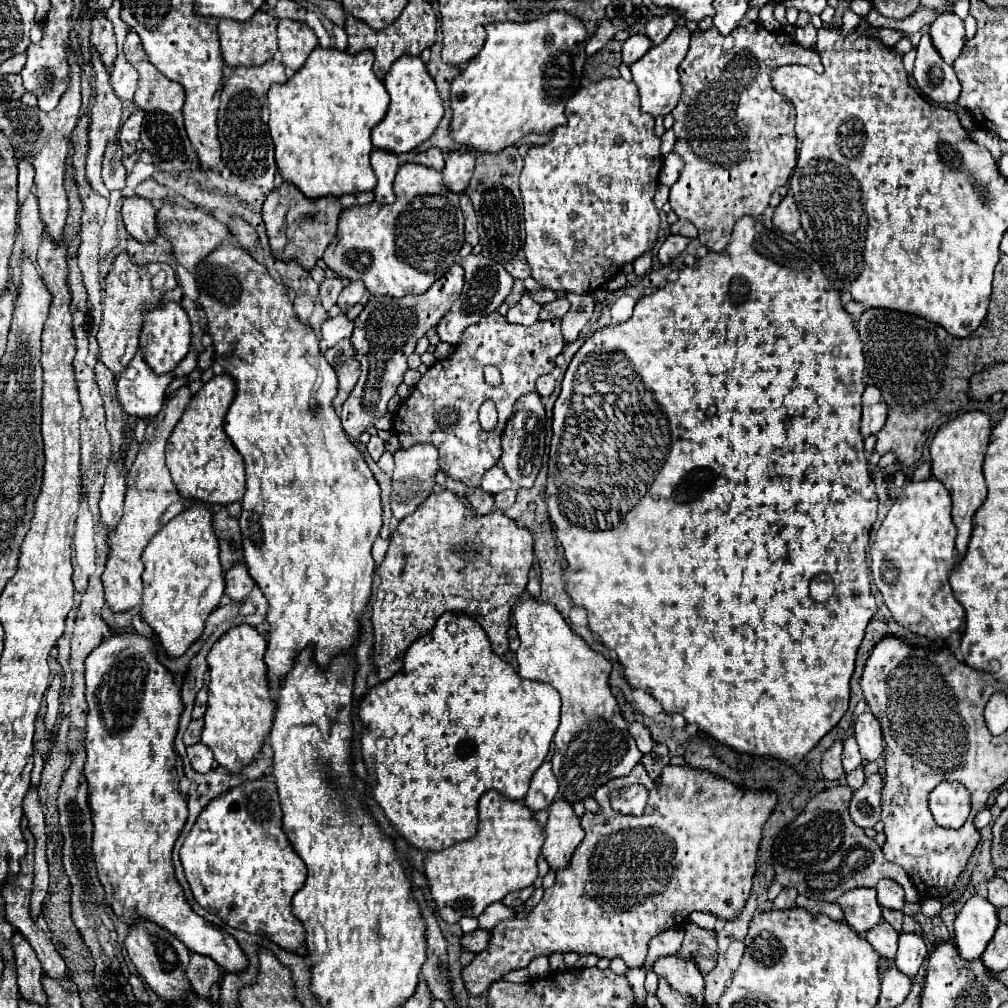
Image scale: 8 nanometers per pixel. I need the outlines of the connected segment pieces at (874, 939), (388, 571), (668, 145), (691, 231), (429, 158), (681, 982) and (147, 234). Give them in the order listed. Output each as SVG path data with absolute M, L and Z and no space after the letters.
M880 922L880 924L874 926L872 930L868 930L868 932L866 932L866 940L872 944L872 948L874 948L880 956L884 956L884 958L888 958L888 960L892 960L892 958L896 956L898 932L896 932L892 926L888 926L888 922Z
M442 490L442 492L432 492L418 508L414 514L406 516L400 520L398 528L394 530L394 534L390 536L390 548L386 552L386 558L382 562L382 568L378 568L378 574L380 574L380 586L376 590L376 600L372 602L372 624L374 624L374 656L376 656L376 666L378 666L378 678L380 680L388 680L392 678L400 668L402 668L402 656L406 652L406 648L420 636L428 634L434 626L436 626L436 620L444 614L444 612L466 612L470 618L474 618L482 628L484 632L488 634L490 638L490 644L492 644L492 650L502 656L506 650L508 650L508 636L506 636L506 630L510 624L510 610L512 610L512 604L514 600L524 592L526 588L526 582L528 582L528 572L532 568L532 560L534 560L534 554L532 554L532 534L518 526L514 520L506 518L500 510L496 512L490 512L490 514L476 514L474 508L470 506L470 502L466 498L460 498L456 496L454 492L448 492L448 490Z
M672 129L666 130L665 133L661 136L661 145L660 152L662 155L665 155L671 152L674 148L676 142L676 135Z
M678 220L676 224L672 224L672 226L670 226L670 232L672 232L672 234L686 236L686 238L690 238L690 240L694 240L694 238L698 236L698 234L696 234L694 224L692 224L692 222L688 222L688 220Z
M428 148L426 152L416 152L414 162L442 170L444 168L444 152L440 148Z
M666 956L654 964L654 972L658 978L664 978L672 988L692 998L698 998L704 988L704 978L692 958Z
M126 198L122 202L122 220L126 230L144 244L154 242L158 236L158 222L156 222L156 208L150 200L144 198Z

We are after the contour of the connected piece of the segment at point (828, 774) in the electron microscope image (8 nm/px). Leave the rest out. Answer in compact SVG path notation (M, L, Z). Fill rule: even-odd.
M834 742L832 748L828 748L826 754L822 756L822 776L826 780L840 780L844 776L840 756L842 756L842 742Z

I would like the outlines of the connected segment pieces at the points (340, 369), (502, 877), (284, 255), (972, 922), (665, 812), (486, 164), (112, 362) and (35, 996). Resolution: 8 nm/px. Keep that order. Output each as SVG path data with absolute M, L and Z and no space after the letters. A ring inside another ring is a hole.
M342 340L336 346L328 348L324 352L324 358L330 362L330 366L336 370L338 374L338 394L332 400L334 408L340 408L342 402L348 398L348 394L352 392L358 374L360 374L360 364L356 360L356 352L350 344L350 340Z
M490 790L478 802L478 818L480 822L474 838L454 844L442 852L430 852L424 860L424 874L428 880L432 900L436 902L440 918L450 924L458 922L464 916L480 916L486 906L500 902L508 892L532 886L538 876L536 860L544 844L544 830L536 822L532 810L528 810L522 802L510 802L502 794Z
M282 182L282 186L268 192L262 206L262 220L266 224L272 254L278 260L294 260L304 270L312 270L316 266L316 260L322 258L324 250L336 236L340 212L342 206L336 196L322 196L310 200L304 198L304 194L292 182Z
M972 896L954 922L954 944L964 960L976 960L996 932L998 908L982 896Z
M636 764L636 768L632 770L632 774L628 778L614 778L612 782L606 782L604 786L600 786L594 796L592 796L598 804L600 804L600 810L596 814L592 812L586 812L582 816L582 828L586 832L586 838L580 842L580 846L574 850L572 854L572 860L570 860L570 866L566 866L564 870L558 870L556 872L556 882L552 888L544 890L544 896L542 900L538 902L538 906L526 916L526 918L512 918L508 922L498 922L492 930L492 938L490 938L490 944L484 952L476 954L476 958L472 960L472 964L468 964L464 970L462 970L462 978L464 978L464 984L466 984L466 990L474 996L478 994L484 994L492 982L500 980L506 972L510 970L516 970L516 968L526 968L530 964L532 958L536 956L548 956L552 952L576 952L576 954L596 954L598 958L622 958L626 962L628 968L640 968L644 966L644 958L646 958L646 950L648 950L648 942L666 932L668 928L676 928L676 926L682 926L682 922L686 922L686 918L696 912L696 910L702 910L702 912L712 912L724 920L732 920L736 918L738 910L746 904L748 896L750 896L750 886L752 886L752 876L756 872L756 856L758 856L758 846L760 846L760 840L762 840L762 826L764 822L768 820L770 812L774 810L776 806L776 794L774 792L762 792L762 790L756 790L756 792L750 792L750 790L742 790L738 786L734 786L732 782L724 780L724 778L718 778L710 772L700 772L700 770L694 770L694 768L686 768L686 766L666 766L662 770L662 776L660 776L660 784L656 784L646 768L642 764ZM630 784L644 784L644 788L648 790L650 798L648 798L648 806L644 810L642 816L626 816L626 814L620 814L616 810L612 810L610 806L610 792L614 788L624 788L624 786L630 786Z
M510 146L508 150L500 150L500 154L478 156L474 174L464 194L468 194L468 198L472 200L478 218L482 254L502 264L512 278L526 280L532 276L532 270L528 270L528 262L524 258L526 230L522 220L522 196L518 190L520 170L522 170L522 156L514 146Z
M120 252L116 260L112 262L108 274L106 274L106 286L104 286L104 316L102 316L102 326L98 332L98 344L100 344L100 360L114 372L120 374L130 360L134 358L138 350L138 332L140 332L140 308L142 304L152 306L160 302L164 292L176 288L174 282L174 270L168 264L134 264L128 256L128 252ZM158 272L166 272L166 284L162 288L152 286L152 276Z
M14 932L12 948L16 954L16 974L18 974L20 994L30 1002L38 1002L46 1006L46 994L40 986L42 966L36 958L36 952L20 932Z

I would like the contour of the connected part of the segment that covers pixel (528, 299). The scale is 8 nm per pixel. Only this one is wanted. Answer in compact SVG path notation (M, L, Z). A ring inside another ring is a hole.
M524 292L522 298L518 300L518 304L514 304L514 306L508 310L506 318L508 318L508 322L512 322L512 324L526 324L526 326L528 326L528 324L534 324L534 322L538 320L540 310L542 310L542 304L536 302L530 292Z

